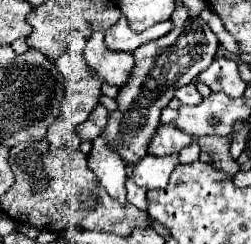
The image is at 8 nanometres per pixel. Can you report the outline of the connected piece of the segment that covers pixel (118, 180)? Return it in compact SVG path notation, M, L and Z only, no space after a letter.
M93 140L93 150L87 158L87 166L95 172L99 184L107 190L107 194L127 206L125 200L127 174L125 174L125 162L119 158L119 154L115 154L107 146L101 146L101 150L95 152L95 140Z

